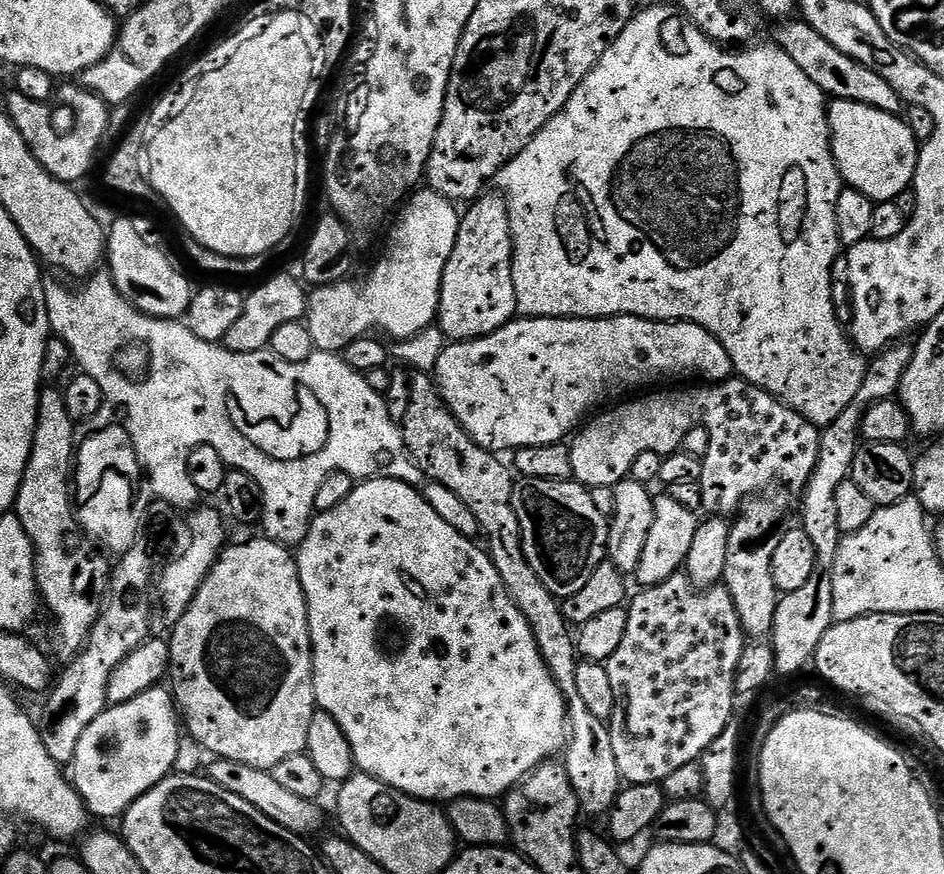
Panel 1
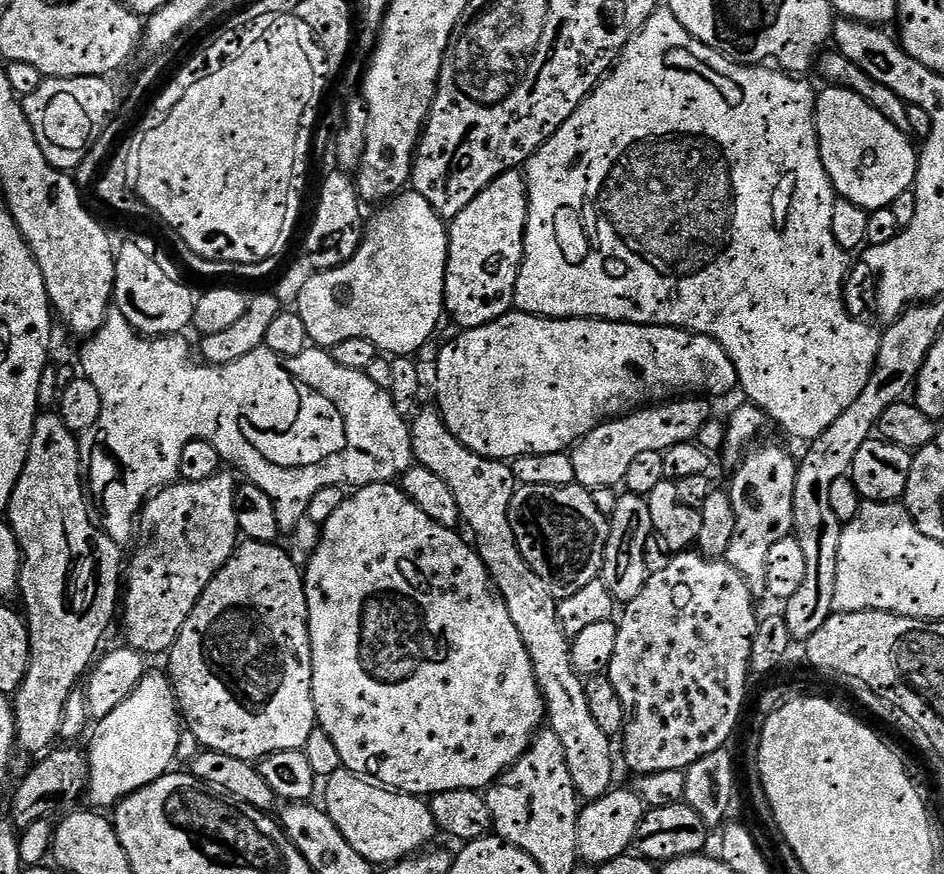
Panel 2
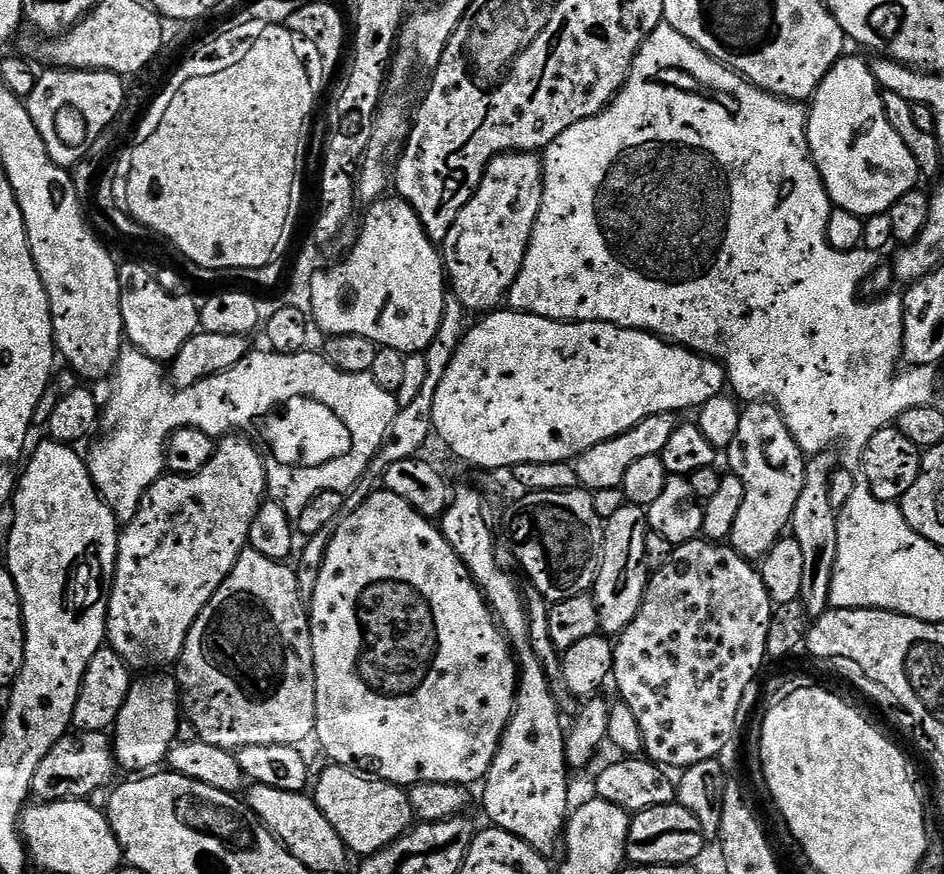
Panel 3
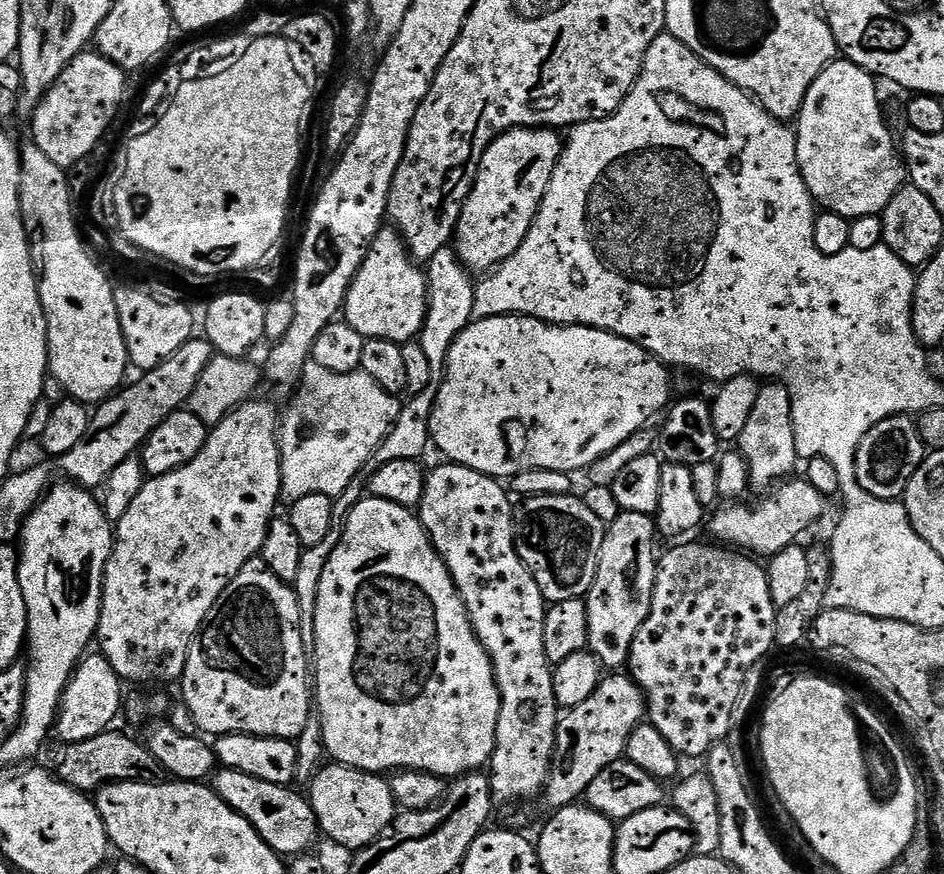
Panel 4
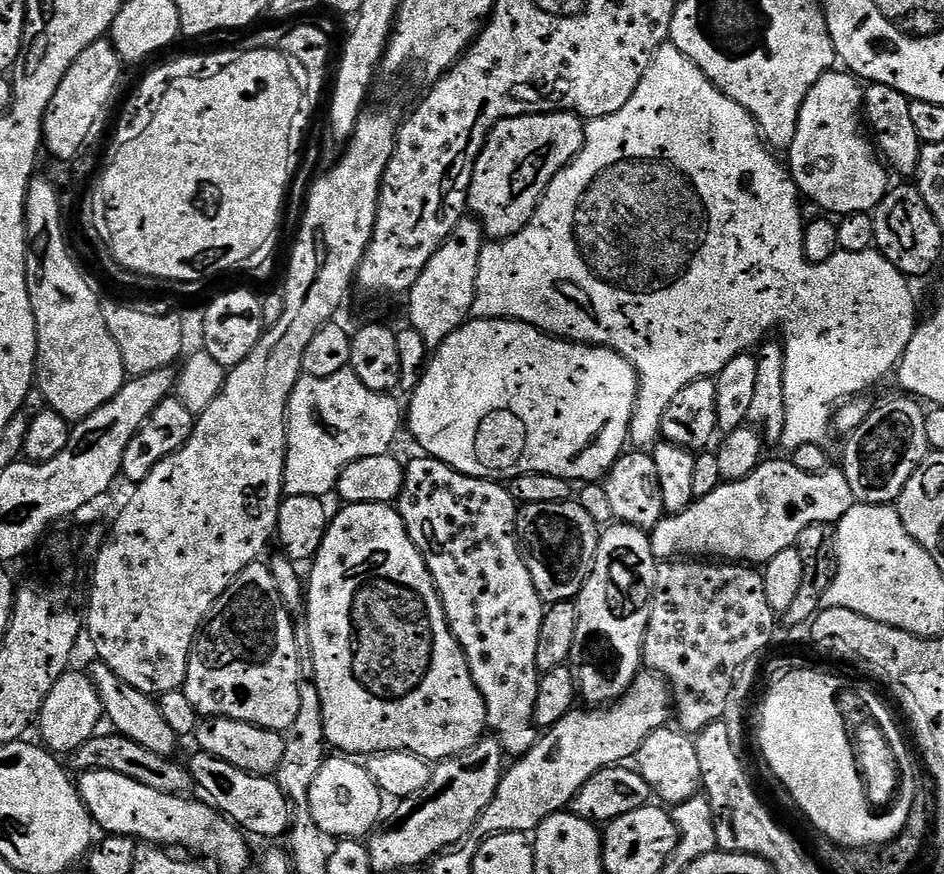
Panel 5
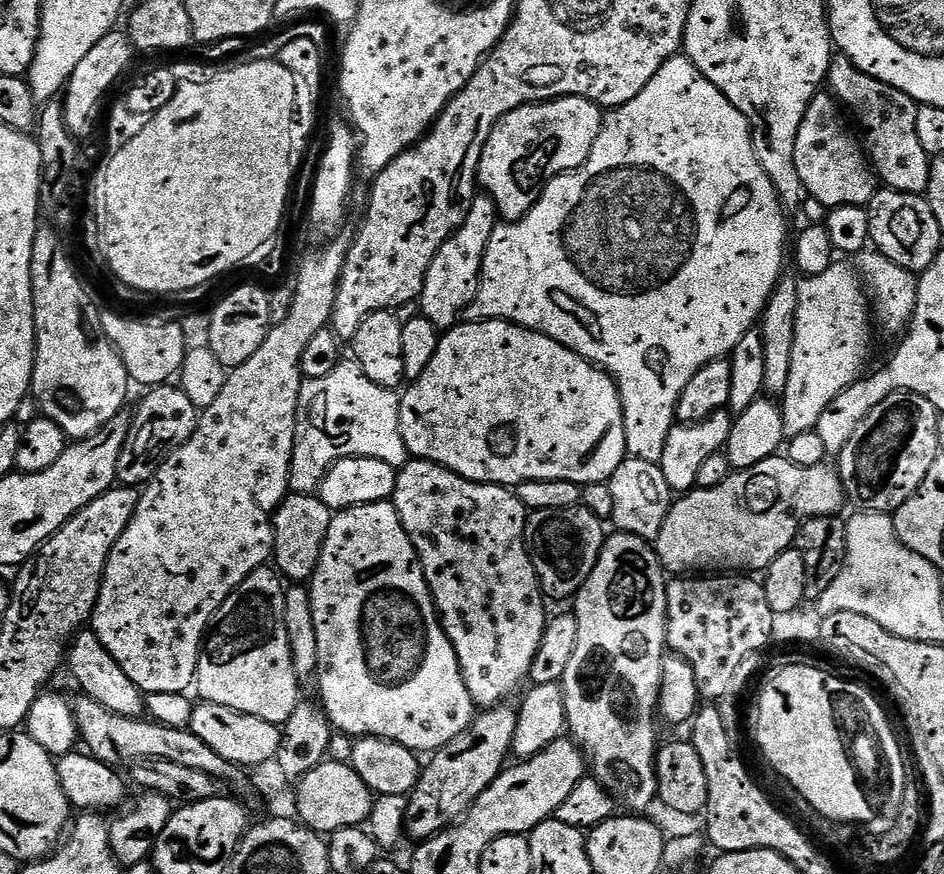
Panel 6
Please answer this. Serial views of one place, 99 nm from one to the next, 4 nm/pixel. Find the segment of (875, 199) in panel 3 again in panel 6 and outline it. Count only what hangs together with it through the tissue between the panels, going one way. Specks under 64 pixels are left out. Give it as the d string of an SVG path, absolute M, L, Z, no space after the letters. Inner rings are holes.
M818 94L810 102L810 106L802 118L802 126L798 130L798 142L796 143L796 149L794 150L794 162L796 163L796 169L798 170L798 178L802 178L805 193L807 193L809 197L812 195L818 203L825 204L825 209L828 210L837 208L838 206L866 206L870 201L872 201L872 195L878 191L878 177L870 163L869 157L866 155L861 141L857 139L855 135L852 137L851 134L848 133L848 128L844 125L843 119L845 120L845 117L842 115L842 108L836 97L831 94Z

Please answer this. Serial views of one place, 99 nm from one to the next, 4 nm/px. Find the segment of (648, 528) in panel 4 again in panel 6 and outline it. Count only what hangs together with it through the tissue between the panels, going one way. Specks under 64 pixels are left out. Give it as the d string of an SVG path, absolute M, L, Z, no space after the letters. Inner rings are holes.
M613 531L607 537L600 551L598 562L586 578L584 585L574 597L574 615L578 622L578 646L574 646L574 654L570 657L570 666L566 666L566 674L562 681L564 701L566 702L566 728L571 739L575 741L581 752L586 757L587 767L591 775L596 777L608 795L613 797L617 805L624 804L629 813L644 814L651 806L652 800L657 799L656 790L656 753L658 751L658 739L656 740L656 720L658 724L658 709L660 707L660 683L662 682L662 662L666 655L668 642L668 585L666 583L666 571L656 556L656 549L651 543L637 536L631 536L625 532Z

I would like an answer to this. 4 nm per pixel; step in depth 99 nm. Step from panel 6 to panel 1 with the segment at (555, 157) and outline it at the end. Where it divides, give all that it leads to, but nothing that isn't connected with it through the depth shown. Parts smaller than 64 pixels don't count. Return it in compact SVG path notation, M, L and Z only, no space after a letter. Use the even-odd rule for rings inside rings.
M481 195L460 217L457 241L441 278L438 327L449 341L489 336L517 315L512 273L512 231L503 195Z

